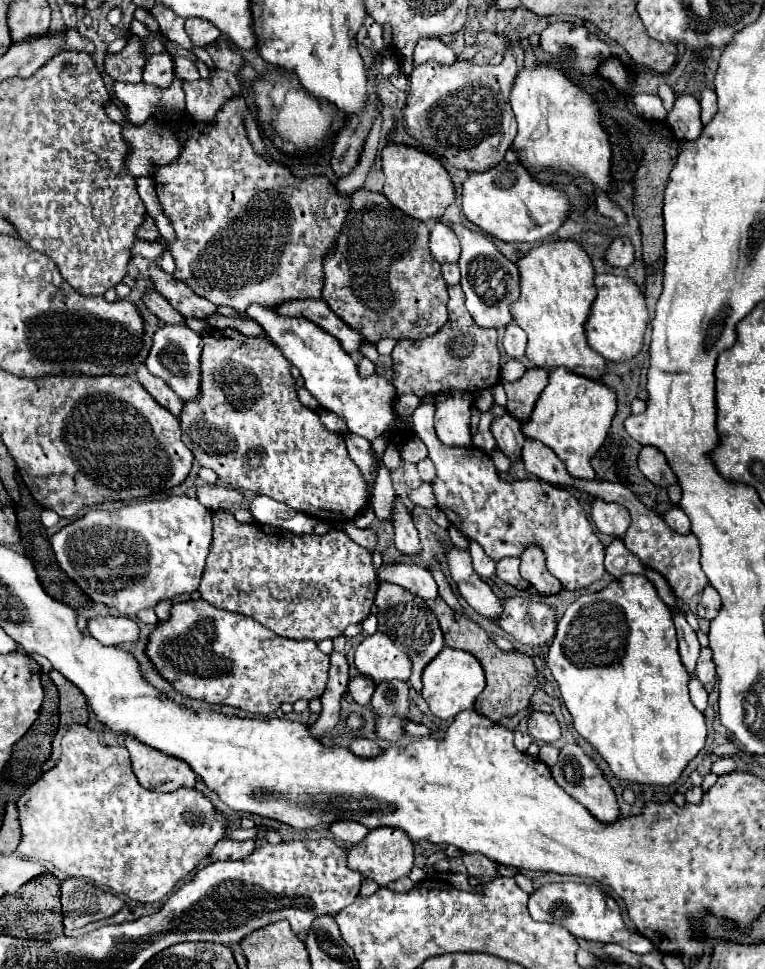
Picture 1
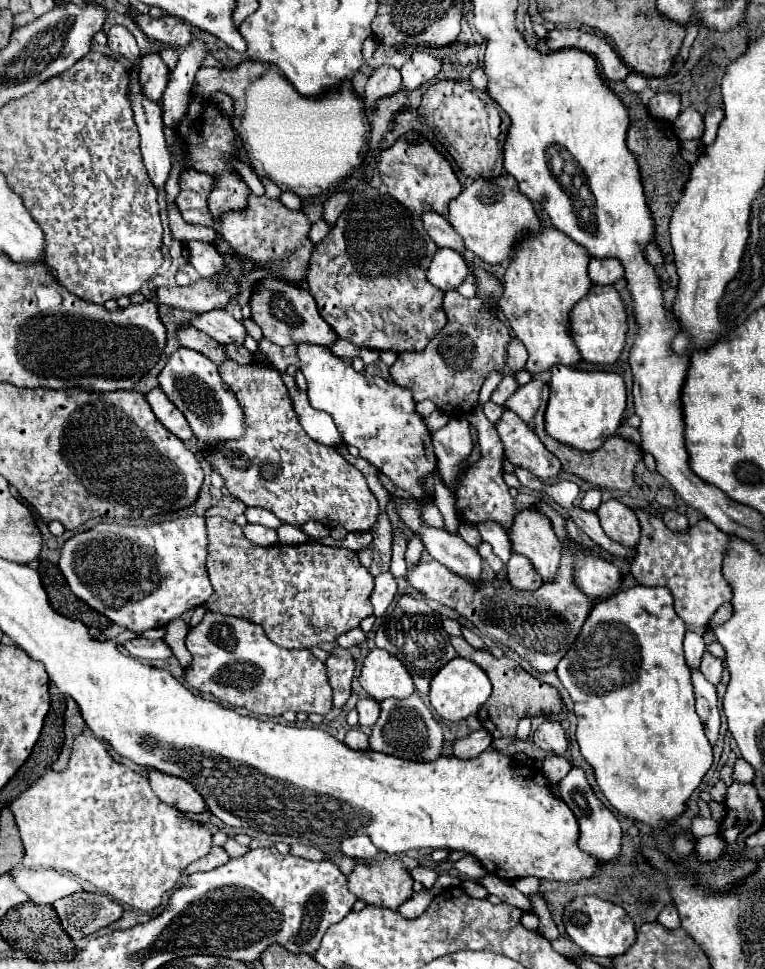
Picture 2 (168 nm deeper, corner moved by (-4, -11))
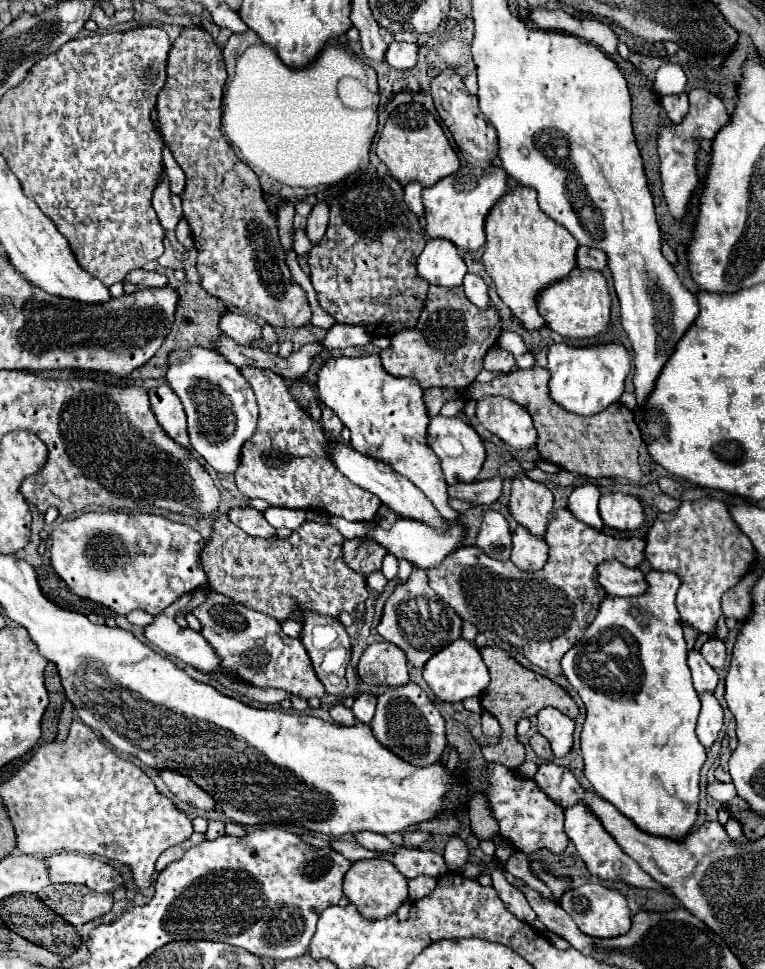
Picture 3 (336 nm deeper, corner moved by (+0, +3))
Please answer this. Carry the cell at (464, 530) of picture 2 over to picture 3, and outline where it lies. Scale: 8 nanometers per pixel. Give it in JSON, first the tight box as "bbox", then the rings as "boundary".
{"bbox":[318,355,460,519],"boundary":[[[378,355],[368,357],[332,357],[318,371],[320,399],[342,419],[350,429],[350,445],[378,461],[386,461],[394,471],[410,479],[438,509],[444,519],[458,519],[460,513],[450,509],[446,495],[446,481],[440,459],[426,443],[428,411],[424,405],[424,391],[416,379],[392,377],[384,371]]]}

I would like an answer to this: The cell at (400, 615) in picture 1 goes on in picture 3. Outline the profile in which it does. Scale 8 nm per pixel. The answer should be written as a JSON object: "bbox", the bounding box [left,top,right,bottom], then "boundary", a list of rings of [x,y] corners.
{"bbox":[378,569,462,667],"boundary":[[[414,569],[410,579],[404,585],[398,585],[386,601],[378,633],[386,641],[398,645],[414,667],[424,667],[424,663],[432,655],[436,655],[440,649],[444,649],[462,635],[462,619],[430,589],[426,571]]]}

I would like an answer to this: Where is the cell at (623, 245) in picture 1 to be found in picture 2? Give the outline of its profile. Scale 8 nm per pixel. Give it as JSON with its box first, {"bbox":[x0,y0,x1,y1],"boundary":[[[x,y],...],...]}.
{"bbox":[588,259,624,285],"boundary":[[[592,259],[588,267],[588,275],[594,285],[614,285],[618,279],[624,277],[624,267],[618,259]]]}

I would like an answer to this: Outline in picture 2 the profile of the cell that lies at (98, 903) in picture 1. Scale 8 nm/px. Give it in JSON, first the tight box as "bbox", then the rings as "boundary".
{"bbox":[52,891,122,941],"boundary":[[[78,891],[52,905],[66,933],[76,941],[122,917],[122,907],[102,893]]]}

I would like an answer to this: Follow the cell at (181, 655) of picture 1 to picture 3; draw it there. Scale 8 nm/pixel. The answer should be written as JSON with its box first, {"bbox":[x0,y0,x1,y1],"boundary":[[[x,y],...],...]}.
{"bbox":[192,591,324,699],"boundary":[[[210,591],[206,601],[194,607],[192,613],[202,623],[204,639],[222,657],[222,665],[236,671],[250,685],[284,689],[304,699],[324,697],[324,685],[312,669],[302,641],[284,635],[280,623],[274,617],[248,609],[216,591]]]}

